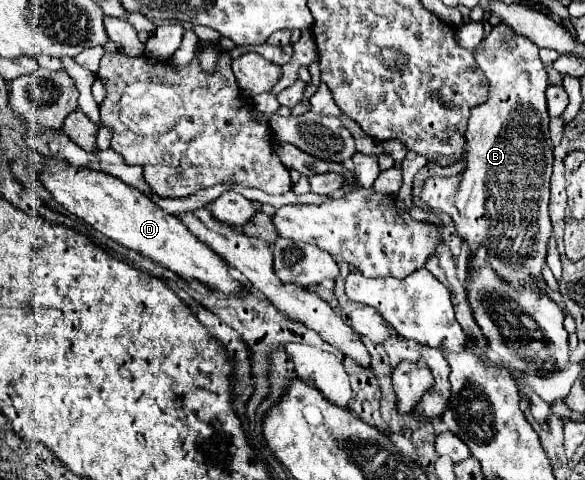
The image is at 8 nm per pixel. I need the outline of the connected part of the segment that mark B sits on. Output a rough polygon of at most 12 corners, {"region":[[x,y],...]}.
{"region":[[492,27],[466,167],[428,177],[468,257],[540,295],[552,141],[538,46]]}

